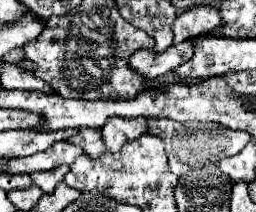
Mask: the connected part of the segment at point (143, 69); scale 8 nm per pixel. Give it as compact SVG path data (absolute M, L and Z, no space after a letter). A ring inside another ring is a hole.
M185 41L179 45L171 45L163 53L139 49L129 57L129 67L133 71L137 71L145 81L149 81L149 79L155 79L163 73L173 71L177 65L185 63L187 59L191 59L191 43Z

